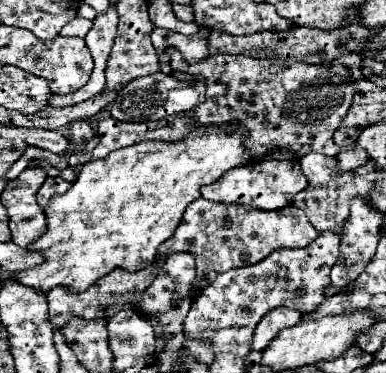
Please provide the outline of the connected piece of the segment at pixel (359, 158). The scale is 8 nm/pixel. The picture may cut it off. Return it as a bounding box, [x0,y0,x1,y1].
[338,143,370,171]

